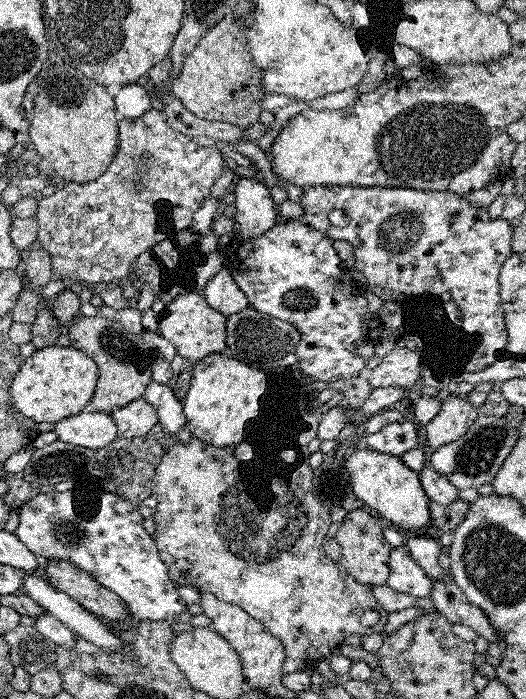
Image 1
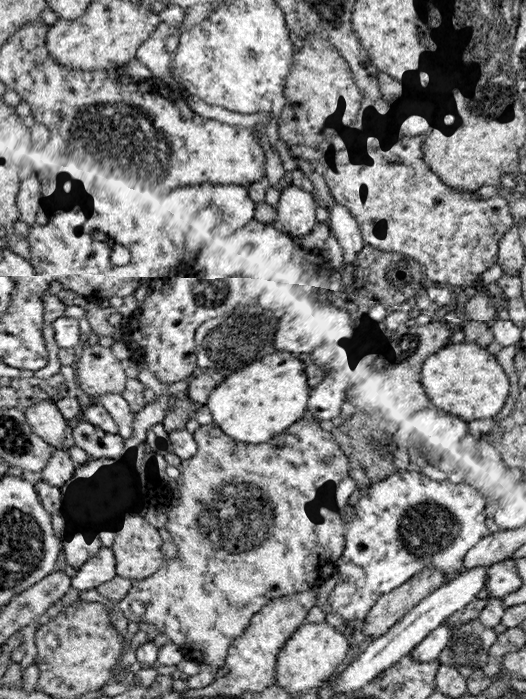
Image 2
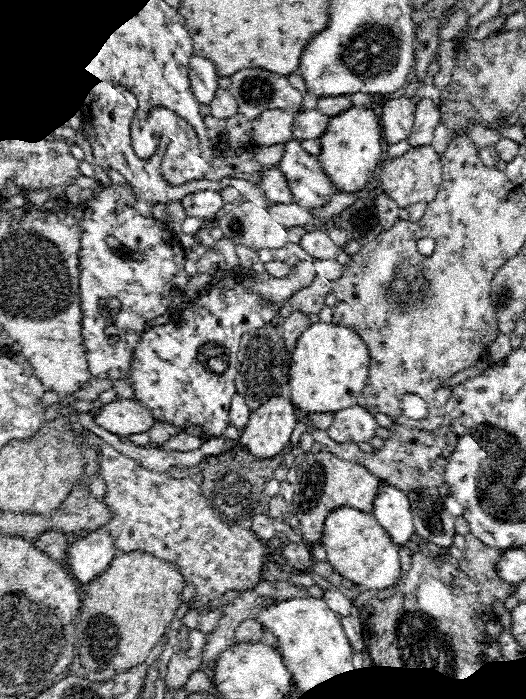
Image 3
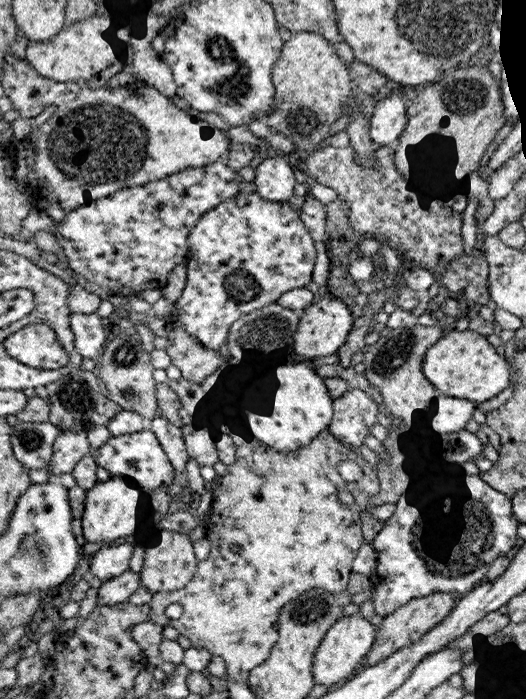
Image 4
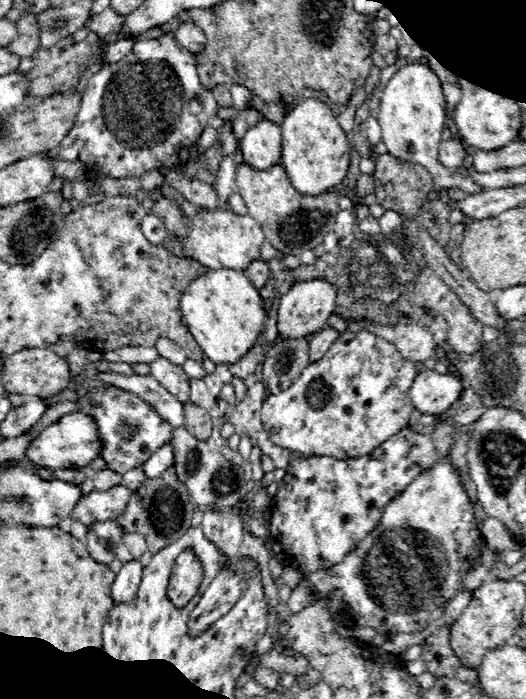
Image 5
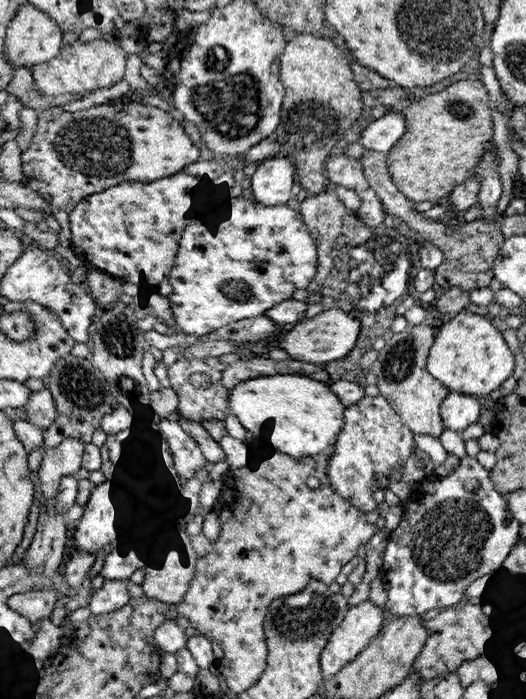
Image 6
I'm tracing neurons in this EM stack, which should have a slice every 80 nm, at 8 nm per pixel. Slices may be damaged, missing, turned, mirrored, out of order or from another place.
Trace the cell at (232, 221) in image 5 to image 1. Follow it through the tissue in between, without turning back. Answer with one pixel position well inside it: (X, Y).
(168, 407)

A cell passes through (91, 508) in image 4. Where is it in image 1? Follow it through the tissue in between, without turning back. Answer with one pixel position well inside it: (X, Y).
(382, 482)

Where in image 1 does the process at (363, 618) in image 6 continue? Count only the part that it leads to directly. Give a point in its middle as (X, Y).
(211, 665)

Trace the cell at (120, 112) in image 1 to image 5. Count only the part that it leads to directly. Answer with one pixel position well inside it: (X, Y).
(519, 299)

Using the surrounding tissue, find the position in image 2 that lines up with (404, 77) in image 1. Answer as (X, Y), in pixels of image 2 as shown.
(146, 81)

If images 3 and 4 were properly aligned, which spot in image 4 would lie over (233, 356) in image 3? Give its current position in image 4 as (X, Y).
(242, 309)

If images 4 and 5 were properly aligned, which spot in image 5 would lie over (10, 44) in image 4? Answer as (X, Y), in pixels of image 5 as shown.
(478, 689)

